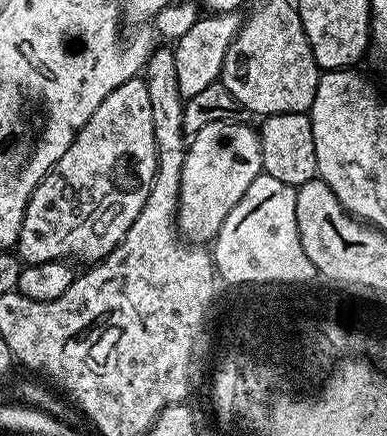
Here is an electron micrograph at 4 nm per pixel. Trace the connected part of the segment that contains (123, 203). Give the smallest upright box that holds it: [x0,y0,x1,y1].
[17,76,157,264]

